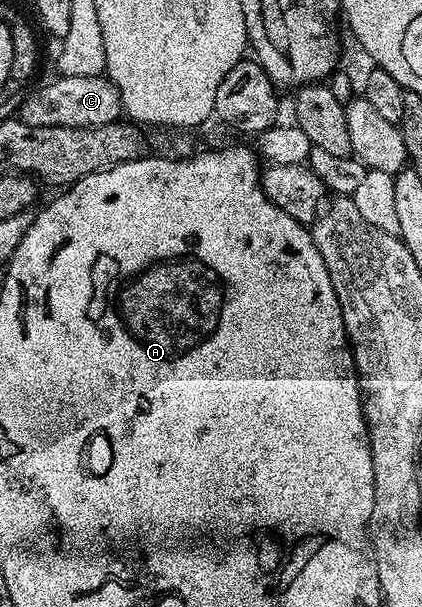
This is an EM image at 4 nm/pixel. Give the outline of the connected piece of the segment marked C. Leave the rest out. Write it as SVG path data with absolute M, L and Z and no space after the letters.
M106 74L93 77L55 77L52 83L35 91L17 111L18 118L30 127L100 127L120 122L123 98L117 85Z

